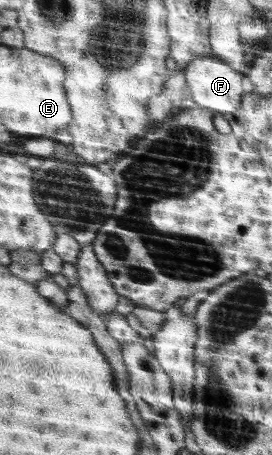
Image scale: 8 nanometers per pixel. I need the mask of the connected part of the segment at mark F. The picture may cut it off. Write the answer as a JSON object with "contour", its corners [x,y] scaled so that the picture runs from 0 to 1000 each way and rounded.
{"contour":[[[783,121],[728,127],[684,152],[695,174],[699,213],[735,233],[809,248],[864,248],[890,237],[901,220],[897,176],[904,158],[868,156],[827,132]]]}

